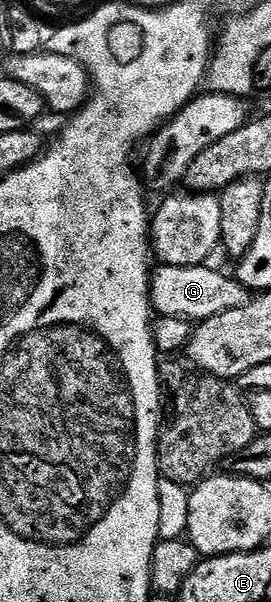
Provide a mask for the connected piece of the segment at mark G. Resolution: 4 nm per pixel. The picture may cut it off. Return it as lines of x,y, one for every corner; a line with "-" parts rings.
160,265
152,273
150,296
153,310
164,317
181,317
199,323
224,311
241,309
252,299
251,290
233,276
222,271
210,271
208,266
174,267

